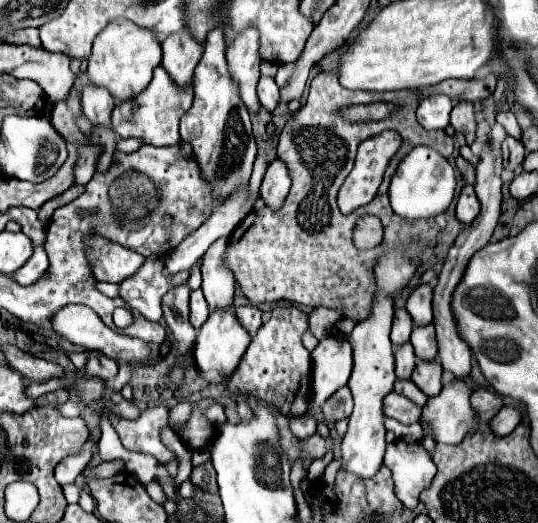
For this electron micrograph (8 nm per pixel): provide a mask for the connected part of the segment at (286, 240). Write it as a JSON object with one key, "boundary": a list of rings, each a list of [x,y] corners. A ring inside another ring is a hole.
{"boundary":[[[319,72],[309,86],[307,102],[301,110],[297,110],[285,124],[279,146],[277,158],[285,162],[291,176],[291,190],[285,204],[275,212],[265,206],[249,213],[243,222],[231,232],[227,250],[221,262],[233,272],[235,282],[239,284],[241,292],[247,296],[251,304],[261,302],[277,302],[289,300],[295,304],[311,306],[311,308],[331,308],[341,310],[345,318],[355,322],[365,320],[371,312],[371,302],[377,292],[373,268],[377,260],[387,250],[403,250],[409,256],[421,252],[421,260],[429,258],[435,244],[439,226],[431,218],[427,220],[427,228],[411,228],[411,222],[393,214],[389,206],[389,180],[391,176],[383,178],[383,192],[377,200],[369,202],[367,206],[356,209],[353,213],[343,216],[337,208],[337,190],[343,184],[345,176],[351,172],[351,158],[355,146],[373,134],[381,134],[385,130],[397,130],[403,136],[403,146],[397,152],[397,162],[393,162],[393,172],[397,164],[415,148],[415,146],[429,146],[437,150],[443,158],[453,154],[453,138],[447,136],[443,130],[427,132],[415,120],[419,98],[413,90],[401,92],[357,92],[347,90],[339,84],[335,72]],[[379,100],[395,100],[399,104],[399,112],[387,120],[379,122],[363,122],[363,124],[347,124],[339,116],[339,108],[351,104],[369,104]],[[373,214],[381,220],[385,228],[385,236],[381,246],[373,250],[359,250],[353,246],[351,234],[355,228],[355,220],[359,216]]]}

